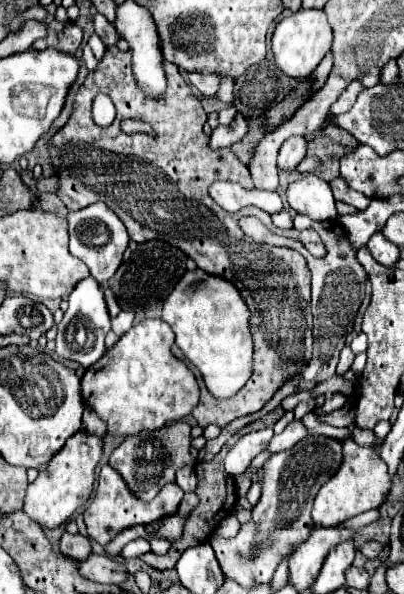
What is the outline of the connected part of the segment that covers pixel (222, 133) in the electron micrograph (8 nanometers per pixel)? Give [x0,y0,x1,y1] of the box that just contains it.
[211,113,249,149]

